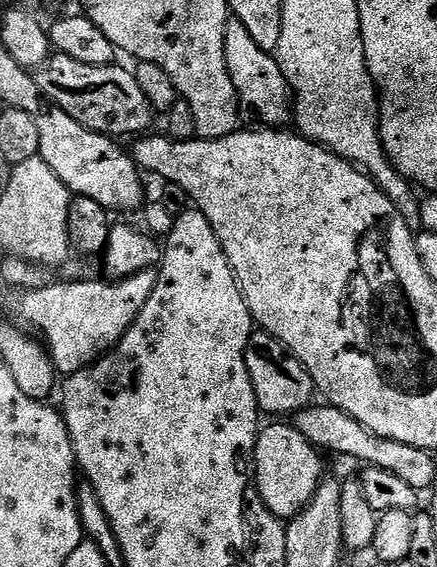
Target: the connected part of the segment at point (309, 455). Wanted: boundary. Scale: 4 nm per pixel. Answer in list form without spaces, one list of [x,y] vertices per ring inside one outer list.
[[[293,424],[270,425],[261,430],[254,448],[252,477],[258,493],[268,503],[268,511],[283,519],[293,519],[305,509],[316,495],[318,485],[324,479],[319,450]]]

